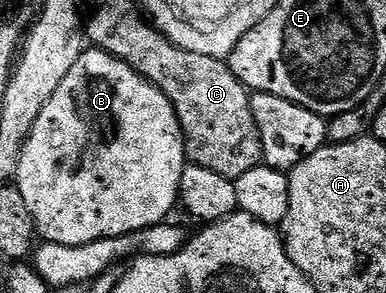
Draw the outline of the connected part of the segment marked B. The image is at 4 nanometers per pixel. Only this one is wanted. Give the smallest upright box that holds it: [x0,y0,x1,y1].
[16,47,187,247]

